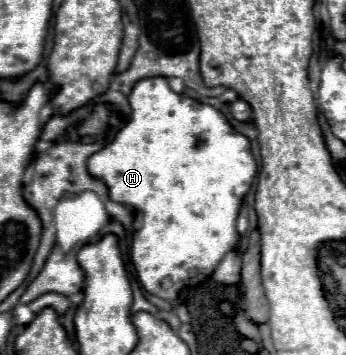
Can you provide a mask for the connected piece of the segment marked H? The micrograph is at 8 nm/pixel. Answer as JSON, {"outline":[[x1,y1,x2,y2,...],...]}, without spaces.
{"outline":[[152,77,152,79,142,79,134,85,132,93,128,95,128,103,132,107,132,113,130,113,130,121,118,131,118,135,114,137,112,143,108,143,104,149,100,149,98,153,94,153,90,159,88,159,88,169,94,177,100,177,108,189,110,189,110,197,118,203,124,203,124,205,130,205,134,207,136,211,140,211,144,215,142,219,142,227,134,233,134,243,132,243,132,261,134,261,134,267,136,267,136,273,138,273,138,279,142,281,144,289,160,299,166,299,166,301,176,301,178,299,178,293,184,289,184,287,192,287,192,285,198,285,202,283,204,279,208,279,212,275,212,271,218,267,218,263,222,261,222,257,238,245,240,237,238,237,238,231,236,231,236,219,240,215,240,209,242,209,242,203,252,187,252,181,256,177,256,161,254,161,254,155,252,155,252,149,250,149,250,141,248,137,236,133,232,129,232,125,226,121,226,117,210,107,210,105,204,105,196,99,190,99,190,97,184,97,184,95,178,95,170,89,168,85,168,79,166,77]]}

